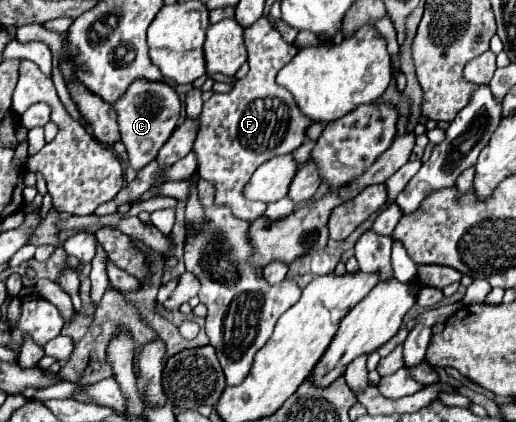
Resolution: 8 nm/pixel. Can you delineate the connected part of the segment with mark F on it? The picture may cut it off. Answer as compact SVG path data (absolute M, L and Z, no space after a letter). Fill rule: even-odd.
M265 16L253 26L245 28L245 46L249 52L249 72L243 80L233 84L231 92L215 92L203 104L193 150L199 160L199 176L217 186L215 204L231 206L237 218L249 222L265 212L265 204L247 200L243 196L247 180L251 180L253 172L265 160L297 150L303 144L305 132L313 120L303 116L299 106L295 106L291 92L275 82L277 72L297 54L297 48L287 44L279 30L273 28Z

